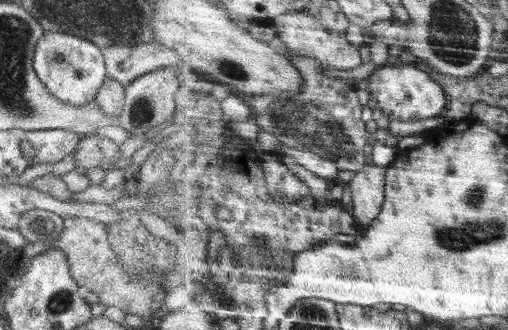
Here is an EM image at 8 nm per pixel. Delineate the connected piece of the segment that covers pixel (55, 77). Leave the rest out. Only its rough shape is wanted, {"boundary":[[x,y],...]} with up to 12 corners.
{"boundary":[[45,30],[34,72],[62,103],[85,106],[107,78],[100,47]]}

